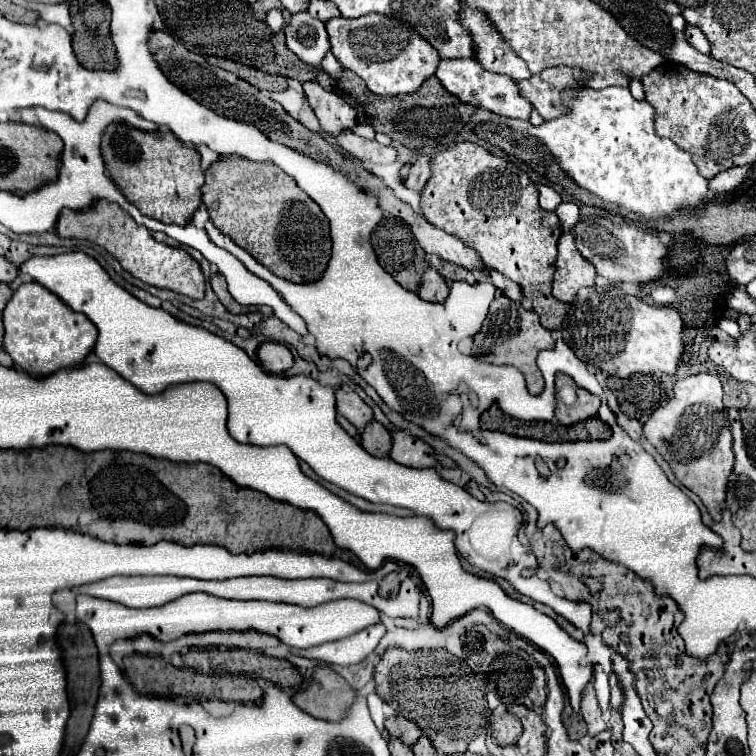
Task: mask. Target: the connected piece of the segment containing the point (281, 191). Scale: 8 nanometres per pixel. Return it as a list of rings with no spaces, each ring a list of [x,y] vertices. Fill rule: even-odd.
[[[240,157],[218,159],[206,171],[206,183],[202,187],[202,201],[210,213],[210,221],[228,235],[240,249],[248,251],[258,263],[268,267],[274,275],[292,283],[314,283],[326,271],[330,261],[330,225],[320,207],[274,163],[242,161]]]

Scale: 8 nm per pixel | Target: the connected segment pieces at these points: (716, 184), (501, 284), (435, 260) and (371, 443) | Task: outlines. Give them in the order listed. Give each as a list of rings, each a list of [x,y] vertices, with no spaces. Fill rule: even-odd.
[[[748,165],[726,169],[726,171],[722,171],[722,173],[718,173],[716,177],[710,179],[710,189],[712,189],[716,195],[728,193],[728,191],[736,189],[736,187],[744,181],[746,173],[748,173]]]
[[[491,269],[489,275],[497,289],[515,302],[520,302],[523,299],[521,288],[515,282],[502,275],[500,272]]]
[[[430,255],[430,265],[432,265],[446,281],[466,281],[466,283],[470,283],[470,285],[476,283],[476,277],[474,277],[472,273],[468,273],[466,269],[462,269],[462,267],[458,267],[458,265],[450,265],[450,263],[442,261],[440,257]]]
[[[370,421],[360,435],[360,445],[374,457],[386,457],[392,447],[392,435],[382,423]]]

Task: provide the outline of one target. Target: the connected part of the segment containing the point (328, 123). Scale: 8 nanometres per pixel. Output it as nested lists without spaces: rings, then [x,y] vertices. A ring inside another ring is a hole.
[[[316,81],[304,83],[304,91],[322,133],[338,137],[344,129],[352,129],[356,125],[354,109],[338,93],[322,89]]]

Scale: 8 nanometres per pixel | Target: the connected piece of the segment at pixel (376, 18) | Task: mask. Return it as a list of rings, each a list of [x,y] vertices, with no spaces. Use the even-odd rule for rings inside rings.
[[[370,13],[358,19],[334,17],[326,23],[326,31],[330,37],[330,51],[340,65],[364,79],[368,89],[376,95],[414,93],[436,73],[440,63],[438,51],[412,25],[380,13]]]

